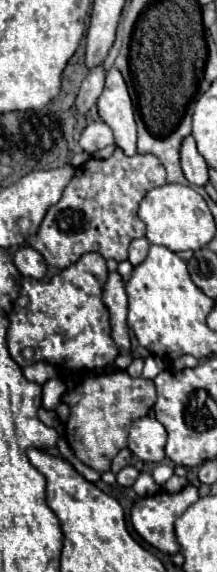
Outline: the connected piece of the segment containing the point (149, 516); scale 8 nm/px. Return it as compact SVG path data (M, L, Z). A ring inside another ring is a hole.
M188 484L182 492L168 494L160 490L154 496L140 498L130 514L134 530L154 548L166 554L176 554L180 550L174 536L174 522L190 504L198 500L198 490Z

